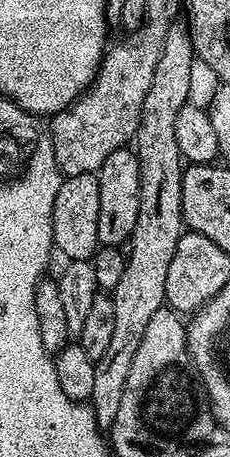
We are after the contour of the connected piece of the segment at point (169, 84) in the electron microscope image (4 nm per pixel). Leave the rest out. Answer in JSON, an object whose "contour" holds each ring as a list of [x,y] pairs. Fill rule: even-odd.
{"contour":[[[184,26],[169,28],[163,41],[159,65],[147,97],[143,101],[141,120],[135,136],[135,154],[141,165],[139,215],[129,242],[122,280],[111,293],[115,305],[114,334],[110,348],[94,362],[95,376],[92,397],[89,400],[100,430],[107,431],[115,421],[123,399],[123,389],[130,376],[131,363],[143,339],[143,333],[154,313],[165,303],[168,266],[175,255],[175,247],[183,234],[182,189],[183,160],[175,141],[175,117],[179,109],[190,102],[191,69],[195,62],[193,36]]]}

